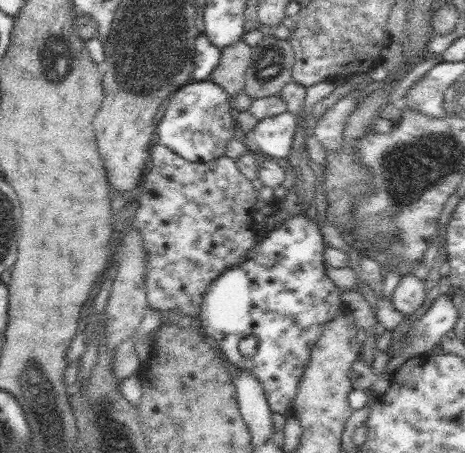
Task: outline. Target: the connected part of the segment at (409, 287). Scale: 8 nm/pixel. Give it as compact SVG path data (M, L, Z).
M414 273L404 274L391 293L394 307L404 316L414 313L424 301L424 288L424 281Z

